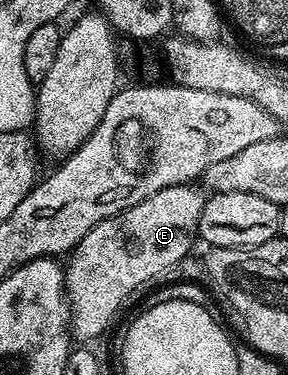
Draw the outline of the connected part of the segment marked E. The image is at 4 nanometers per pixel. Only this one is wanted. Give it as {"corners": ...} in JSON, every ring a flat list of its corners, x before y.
{"corners":[[181,183,152,193,140,205,97,223,69,252,70,264,64,267,66,302,70,304,70,329,75,340,100,338,117,317,122,302,137,287,172,270,189,253,190,246,196,243,200,213,207,200,196,188]]}

